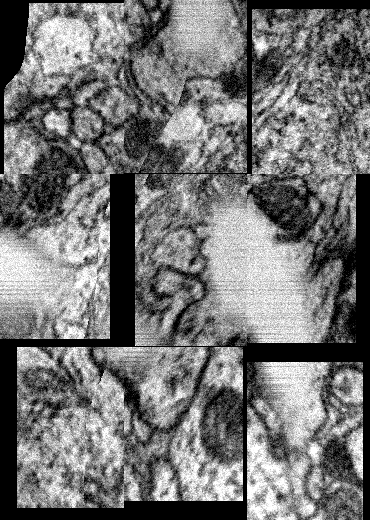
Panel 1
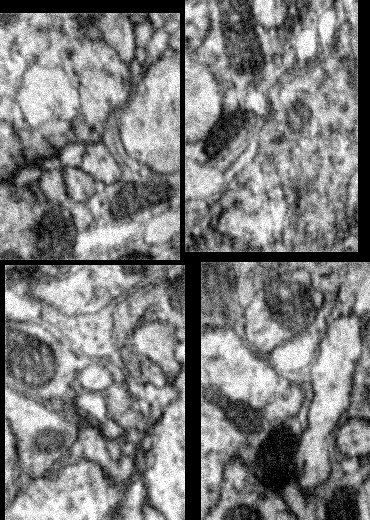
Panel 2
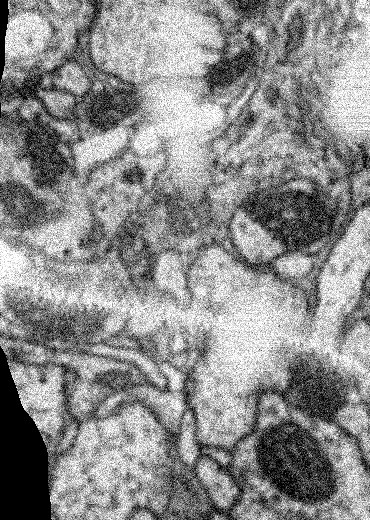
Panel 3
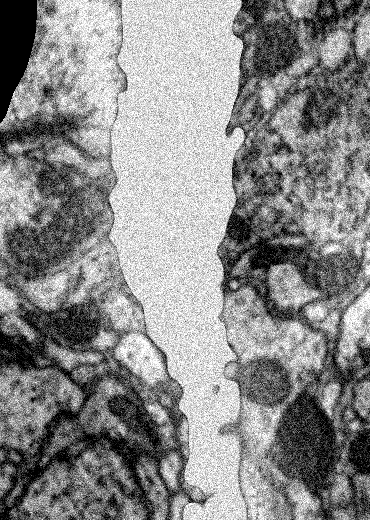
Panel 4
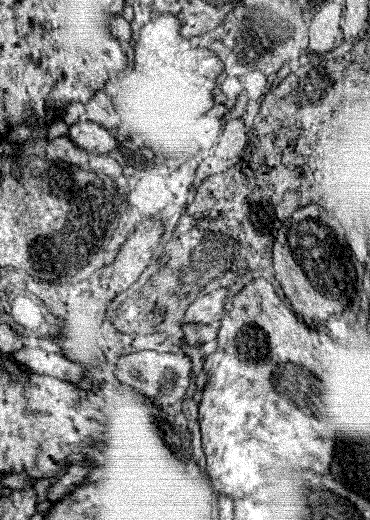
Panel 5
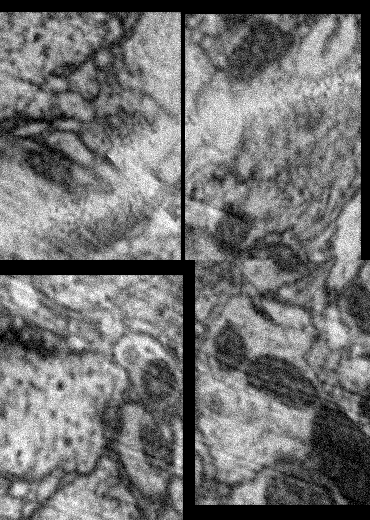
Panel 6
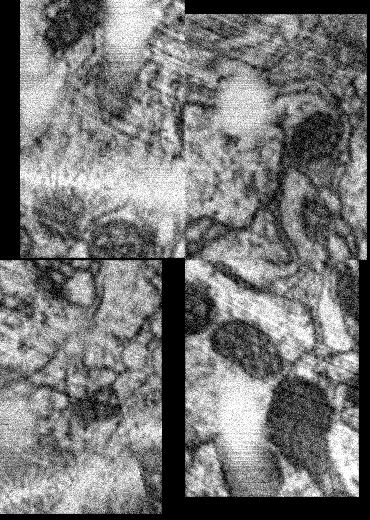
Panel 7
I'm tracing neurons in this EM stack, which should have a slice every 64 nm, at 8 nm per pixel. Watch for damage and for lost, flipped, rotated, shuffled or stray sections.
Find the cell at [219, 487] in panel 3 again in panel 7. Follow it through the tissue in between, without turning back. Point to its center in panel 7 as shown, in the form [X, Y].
[341, 256]

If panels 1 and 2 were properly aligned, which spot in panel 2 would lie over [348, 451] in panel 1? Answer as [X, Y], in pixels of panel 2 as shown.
[350, 509]

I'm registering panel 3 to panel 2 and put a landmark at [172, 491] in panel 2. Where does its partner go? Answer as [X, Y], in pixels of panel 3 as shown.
[218, 420]

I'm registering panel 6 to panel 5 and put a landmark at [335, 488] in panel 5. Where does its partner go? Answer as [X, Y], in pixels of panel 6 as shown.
[310, 467]

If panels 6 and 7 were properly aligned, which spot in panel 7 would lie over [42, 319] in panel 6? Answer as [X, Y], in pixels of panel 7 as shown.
[188, 97]

